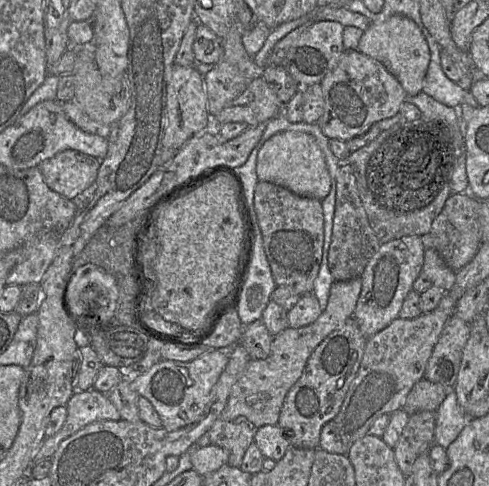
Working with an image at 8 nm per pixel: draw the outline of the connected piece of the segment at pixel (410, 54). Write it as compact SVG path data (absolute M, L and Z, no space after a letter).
M393 15L385 21L371 23L364 30L357 49L381 62L396 77L407 96L415 96L422 91L430 62L430 50L422 31L412 19Z

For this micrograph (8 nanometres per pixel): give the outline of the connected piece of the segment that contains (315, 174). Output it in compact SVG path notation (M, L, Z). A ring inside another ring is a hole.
M284 131L269 138L259 150L256 163L259 181L282 186L303 197L324 199L331 187L331 180L324 155L316 139L305 132Z

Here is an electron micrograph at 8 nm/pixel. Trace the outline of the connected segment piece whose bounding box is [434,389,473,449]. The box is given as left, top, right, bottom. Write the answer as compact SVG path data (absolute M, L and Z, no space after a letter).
M453 389L448 390L448 394L435 413L434 443L445 449L458 437L468 420L473 419L469 418L459 406Z

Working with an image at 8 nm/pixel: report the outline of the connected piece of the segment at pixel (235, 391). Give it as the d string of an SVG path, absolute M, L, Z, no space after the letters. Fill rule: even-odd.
M360 277L335 281L330 288L327 307L313 323L300 327L288 327L272 337L270 354L266 359L251 359L242 376L233 385L223 411L209 429L211 444L228 451L228 464L240 467L249 445L258 429L265 425L277 425L287 393L301 377L308 358L314 349L346 320L353 318L362 282Z

